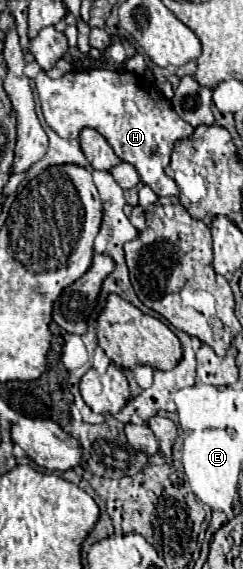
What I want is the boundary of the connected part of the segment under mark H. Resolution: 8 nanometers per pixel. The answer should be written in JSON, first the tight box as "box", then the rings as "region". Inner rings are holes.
{"box":[36,68,194,198],"region":[[[96,68],[90,72],[70,72],[58,80],[40,72],[36,78],[36,90],[42,104],[42,114],[46,124],[66,140],[76,140],[78,132],[86,126],[98,130],[108,144],[114,148],[116,156],[132,164],[140,176],[140,182],[150,186],[156,196],[172,198],[178,196],[178,186],[164,174],[170,162],[172,148],[178,140],[192,136],[194,128],[186,124],[174,110],[170,100],[162,98],[152,90],[152,86],[128,72]],[[122,102],[134,102],[136,110],[120,110]]]}

